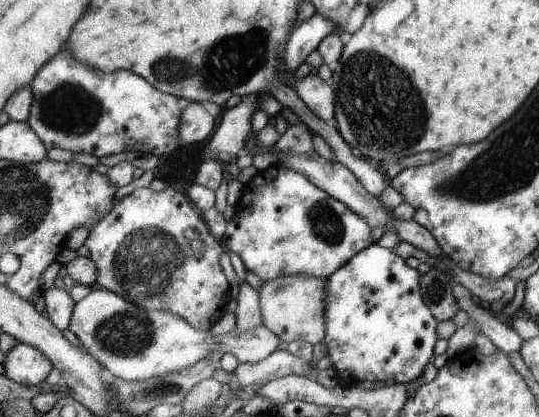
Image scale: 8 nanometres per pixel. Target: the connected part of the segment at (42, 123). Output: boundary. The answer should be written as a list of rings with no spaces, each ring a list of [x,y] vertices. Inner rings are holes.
[[[63,47],[34,77],[31,83],[34,100],[27,123],[47,145],[47,149],[60,147],[75,154],[96,155],[98,158],[114,153],[153,153],[169,155],[184,147],[179,139],[183,110],[178,97],[155,89],[143,77],[130,71],[104,72],[78,62],[67,47]]]

